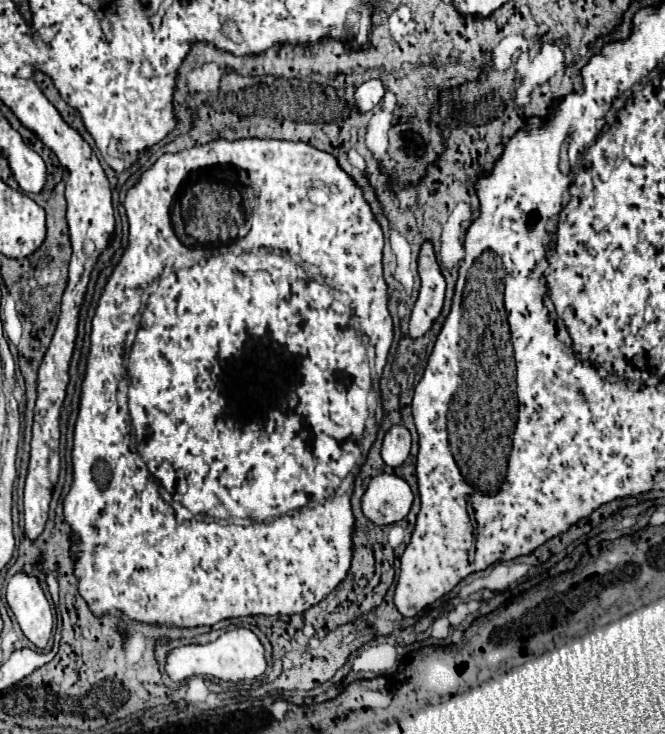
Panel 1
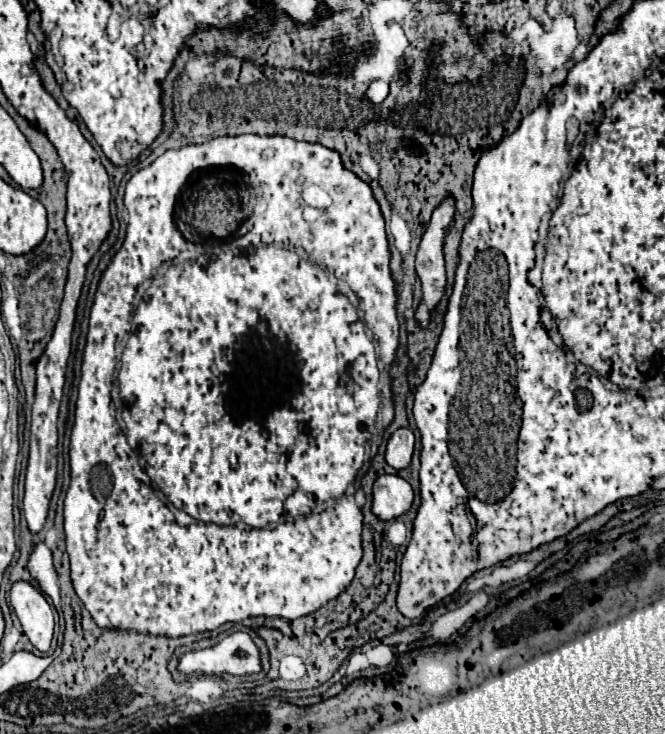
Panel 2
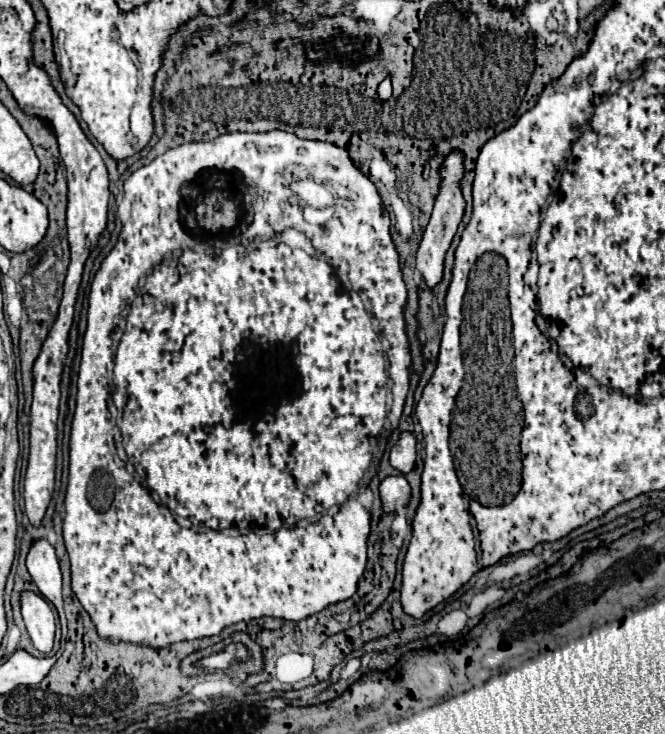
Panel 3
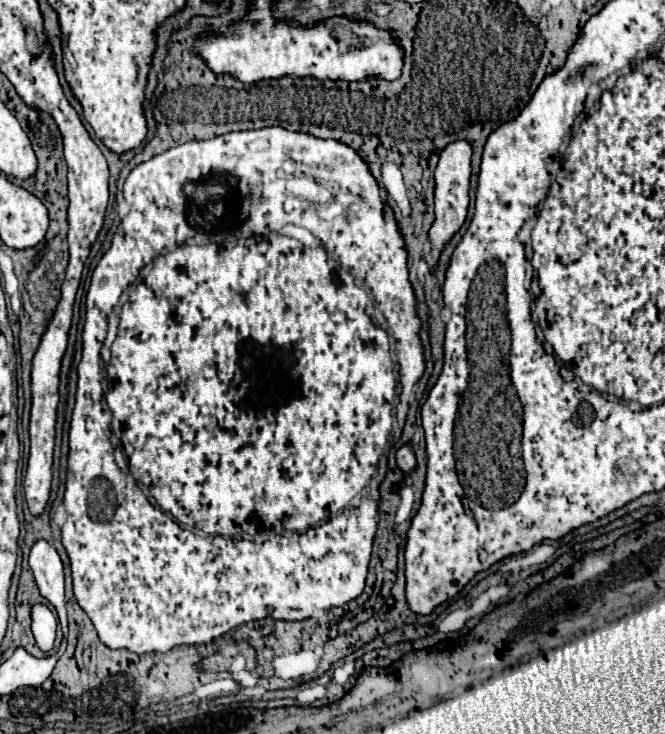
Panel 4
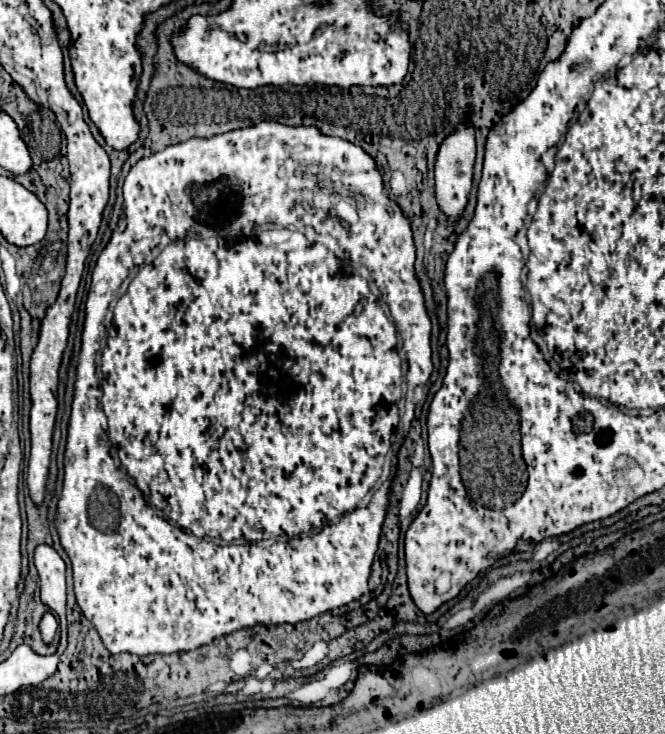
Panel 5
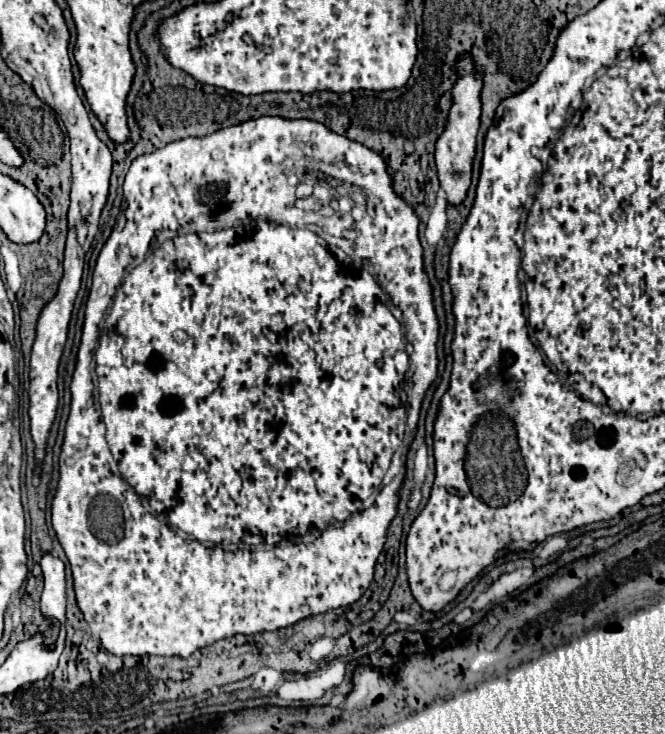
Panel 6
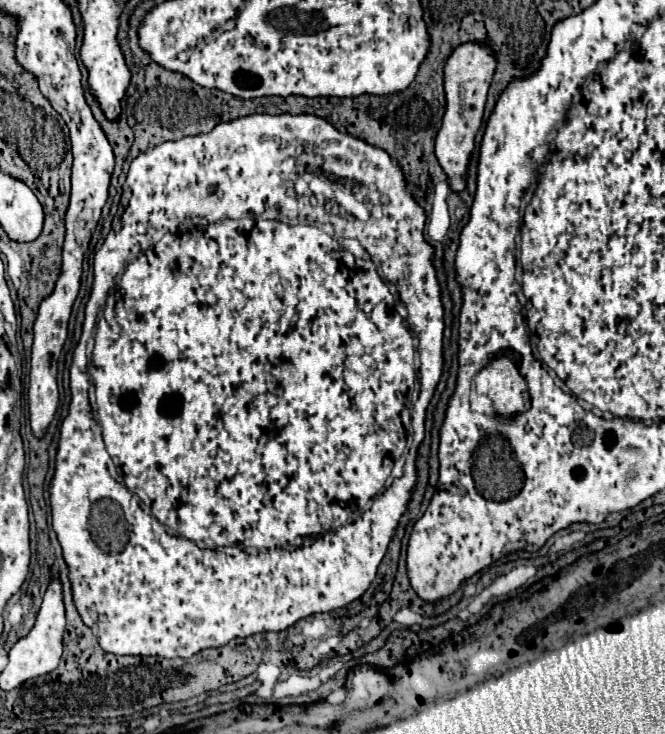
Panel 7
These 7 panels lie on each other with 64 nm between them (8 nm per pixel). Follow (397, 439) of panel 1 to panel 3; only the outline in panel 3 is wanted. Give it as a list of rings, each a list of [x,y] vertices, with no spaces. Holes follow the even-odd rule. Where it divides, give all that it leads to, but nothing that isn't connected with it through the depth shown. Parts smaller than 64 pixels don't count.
[[[404,432],[390,452],[390,464],[396,470],[400,470],[400,474],[406,476],[408,472],[412,472],[414,462],[416,462],[416,440],[410,432]]]

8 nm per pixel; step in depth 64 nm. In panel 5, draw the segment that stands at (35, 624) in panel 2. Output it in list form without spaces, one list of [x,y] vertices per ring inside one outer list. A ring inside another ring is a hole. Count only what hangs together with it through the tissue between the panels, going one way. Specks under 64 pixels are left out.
[[[44,614],[42,622],[40,622],[40,632],[42,632],[42,640],[44,640],[46,644],[48,644],[48,642],[52,642],[56,628],[58,628],[56,618],[54,618],[52,614]]]

